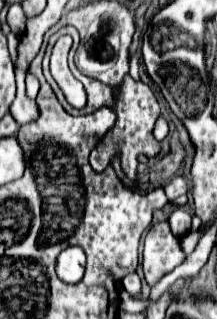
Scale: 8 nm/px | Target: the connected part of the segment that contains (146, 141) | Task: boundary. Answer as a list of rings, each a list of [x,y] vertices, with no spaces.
[[[70,52],[70,68],[72,68],[72,74],[84,84],[86,92],[88,92],[88,104],[84,108],[74,108],[66,102],[62,90],[56,86],[54,94],[56,98],[60,100],[60,104],[70,112],[70,114],[90,114],[102,106],[108,106],[112,108],[112,112],[116,114],[116,122],[114,122],[114,128],[100,140],[100,144],[94,148],[94,152],[90,154],[90,166],[96,170],[96,172],[102,172],[114,158],[120,158],[120,166],[122,166],[122,172],[128,176],[128,178],[136,178],[136,166],[138,166],[138,160],[136,156],[138,154],[144,154],[148,158],[154,158],[160,154],[160,142],[154,140],[154,122],[156,118],[160,116],[160,106],[158,106],[158,101],[151,90],[143,82],[136,82],[132,80],[130,76],[124,78],[124,82],[120,84],[120,90],[116,92],[112,86],[108,84],[102,84],[102,82],[96,82],[96,80],[90,80],[88,76],[80,74],[72,62],[72,52]]]

